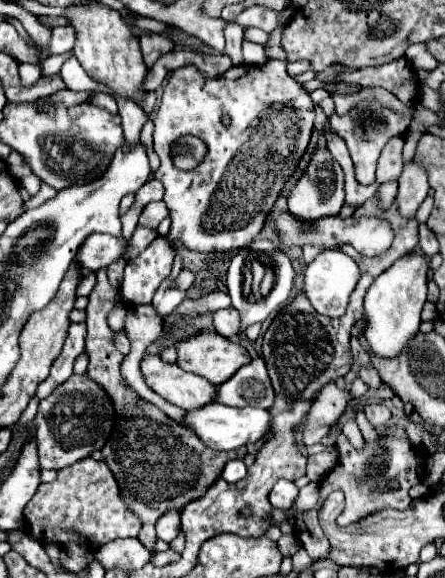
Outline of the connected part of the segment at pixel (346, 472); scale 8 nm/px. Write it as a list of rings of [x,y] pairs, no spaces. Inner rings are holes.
[[[401,426],[385,428],[385,432],[381,432],[381,442],[365,444],[361,450],[353,448],[351,442],[343,434],[337,436],[335,444],[339,448],[339,462],[335,470],[329,476],[325,476],[319,484],[319,504],[331,492],[341,490],[345,494],[345,510],[339,516],[341,526],[359,522],[365,516],[373,512],[381,512],[385,508],[403,510],[411,504],[409,488],[421,480],[421,476],[417,478],[415,470],[419,464],[423,464],[423,456],[411,444],[407,432]],[[393,482],[397,482],[397,488],[393,488]]]

